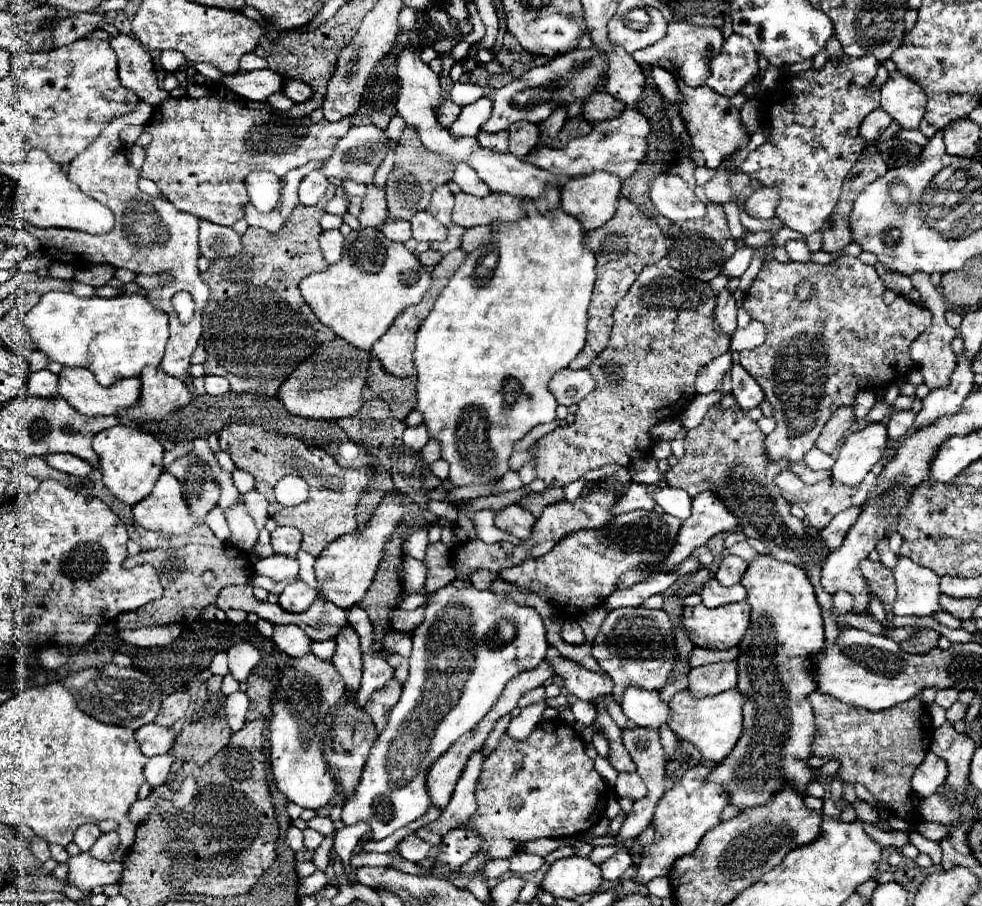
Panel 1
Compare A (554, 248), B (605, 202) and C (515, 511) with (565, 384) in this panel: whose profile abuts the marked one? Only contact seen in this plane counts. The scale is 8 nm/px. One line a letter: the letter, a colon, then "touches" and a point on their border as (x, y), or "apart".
A: touches (549, 388)
B: apart
C: apart

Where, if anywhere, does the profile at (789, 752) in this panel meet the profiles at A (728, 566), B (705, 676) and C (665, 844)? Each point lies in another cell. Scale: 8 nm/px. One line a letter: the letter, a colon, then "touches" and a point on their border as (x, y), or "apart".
A: touches (743, 572)
B: touches (737, 673)
C: touches (720, 784)

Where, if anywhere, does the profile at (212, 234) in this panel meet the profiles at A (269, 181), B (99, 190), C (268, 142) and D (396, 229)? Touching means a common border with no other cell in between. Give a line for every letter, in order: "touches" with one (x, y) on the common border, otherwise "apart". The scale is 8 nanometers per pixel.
A: apart
B: touches (198, 237)
C: touches (215, 223)
D: apart

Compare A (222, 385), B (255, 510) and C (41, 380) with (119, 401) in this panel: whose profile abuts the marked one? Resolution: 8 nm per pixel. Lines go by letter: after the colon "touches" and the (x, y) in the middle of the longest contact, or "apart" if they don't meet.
A: apart
B: apart
C: touches (56, 385)

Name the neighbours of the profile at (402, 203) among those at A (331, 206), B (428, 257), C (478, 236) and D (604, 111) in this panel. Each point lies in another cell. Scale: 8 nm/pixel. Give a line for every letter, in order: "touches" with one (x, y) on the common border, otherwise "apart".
A: apart
B: apart
C: apart
D: apart

